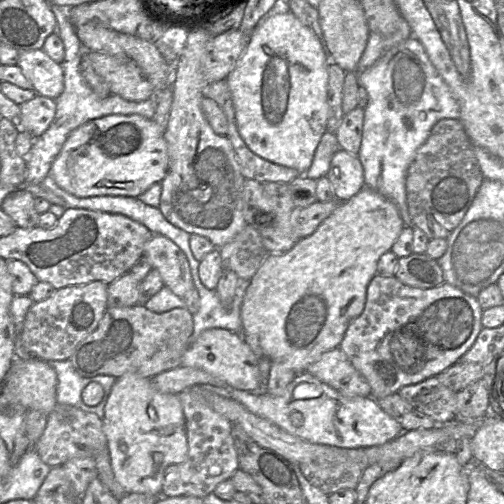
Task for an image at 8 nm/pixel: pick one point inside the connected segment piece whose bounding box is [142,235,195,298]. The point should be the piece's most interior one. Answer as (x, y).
(163, 255)

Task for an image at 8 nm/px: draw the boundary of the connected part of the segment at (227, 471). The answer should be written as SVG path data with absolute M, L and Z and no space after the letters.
M191 390L179 393L185 417L188 457L185 462L169 465L163 478L162 497L194 496L205 498L217 485L230 479L239 468L239 461L231 435L231 423L192 396Z

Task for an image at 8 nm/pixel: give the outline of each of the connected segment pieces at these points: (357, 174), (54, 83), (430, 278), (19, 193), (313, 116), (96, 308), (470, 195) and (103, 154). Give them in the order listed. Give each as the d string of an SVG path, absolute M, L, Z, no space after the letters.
M341 148L334 154L326 177L333 188L334 198L339 202L348 201L365 187L359 157Z
M42 49L20 51L17 66L33 85L37 95L57 99L64 90L62 65Z
M426 253L399 258L395 277L411 287L434 288L445 282L441 266Z
M24 187L17 188L2 202L1 209L17 227L30 229L38 226L39 214L35 209L35 197Z
M292 12L277 13L268 17L268 13L259 20L257 27L249 36L249 43L237 61L234 69L226 78L229 90L231 92L233 106L235 110L235 119L240 137L247 147L256 155L272 163L294 168L304 175L310 168L314 159L314 154L319 145L321 137L327 131L327 121L329 115L328 104L328 62L321 46L320 40L315 32L303 24Z
M94 281L56 289L47 299L29 308L21 333L21 348L30 356L43 361L63 361L73 354L76 346L91 334L107 309L108 285Z
M460 119L438 121L407 172L406 199L412 227L420 228L429 240L447 239L463 220L484 179Z
M109 115L90 120L74 129L52 162L50 179L77 197L125 196L137 198L155 183L161 183L169 158L164 132L152 120L140 115Z

